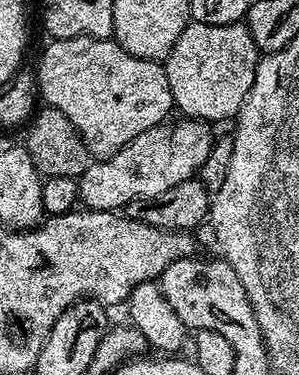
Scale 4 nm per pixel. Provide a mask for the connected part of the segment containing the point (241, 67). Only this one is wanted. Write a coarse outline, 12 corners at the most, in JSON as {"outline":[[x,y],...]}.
{"outline":[[194,21],[165,67],[184,117],[238,117],[261,53],[246,23]]}

